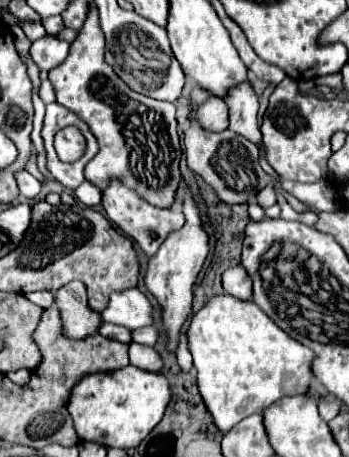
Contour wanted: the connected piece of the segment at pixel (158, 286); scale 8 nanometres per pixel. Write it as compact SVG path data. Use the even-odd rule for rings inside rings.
M183 188L183 196L181 196L181 204L183 204L183 214L185 214L185 226L177 232L171 232L167 236L167 240L159 246L157 254L149 260L147 264L147 272L145 272L145 286L147 290L157 298L159 306L161 306L161 322L165 326L167 332L167 350L175 352L177 344L179 344L179 330L183 326L183 322L187 322L187 318L193 314L191 308L191 300L193 300L193 284L195 278L207 258L209 252L209 238L201 228L201 218L199 218L199 210L195 206L195 200L191 198L189 188Z

